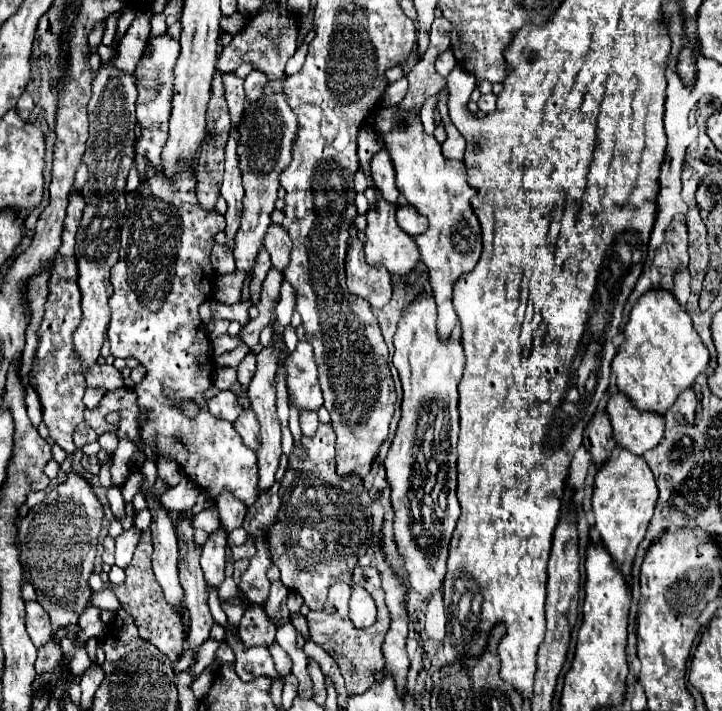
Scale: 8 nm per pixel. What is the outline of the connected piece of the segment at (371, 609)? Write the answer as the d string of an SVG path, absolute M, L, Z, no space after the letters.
M352 586L350 620L358 628L366 628L376 620L376 604L370 594L358 586Z

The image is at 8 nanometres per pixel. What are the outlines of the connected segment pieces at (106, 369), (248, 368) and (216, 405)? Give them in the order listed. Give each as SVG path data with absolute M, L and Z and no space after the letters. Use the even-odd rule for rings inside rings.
M94 365L89 374L89 370L86 373L86 385L87 387L103 387L106 390L116 390L116 388L122 388L124 386L124 382L122 382L122 376L120 376L120 372L114 368L114 365ZM98 370L102 370L99 373L95 373Z
M248 352L244 356L244 360L240 362L240 366L238 366L238 382L244 384L244 386L248 386L252 382L254 370L256 370L256 354Z
M230 390L218 392L212 400L208 400L208 410L216 418L222 418L222 420L228 420L228 422L234 422L240 414L240 406L236 404L236 394L230 392Z

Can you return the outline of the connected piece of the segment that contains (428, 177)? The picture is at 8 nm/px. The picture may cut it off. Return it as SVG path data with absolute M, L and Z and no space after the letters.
M406 114L406 118L402 118L400 130L376 134L376 138L384 142L384 150L390 154L396 170L396 188L400 194L420 214L428 216L428 230L416 236L414 242L430 274L430 286L438 304L438 332L442 338L446 338L458 320L452 306L452 284L464 272L474 268L482 252L482 230L470 202L476 190L466 182L464 162L444 158L442 144L424 132L418 114Z

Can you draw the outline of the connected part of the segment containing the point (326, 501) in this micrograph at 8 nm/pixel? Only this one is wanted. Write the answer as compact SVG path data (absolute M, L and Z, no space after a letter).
M330 422L328 424L320 424L318 430L314 432L314 436L302 436L300 442L294 442L294 450L288 456L288 470L286 470L286 474L284 474L284 478L280 482L280 490L278 490L280 510L276 514L276 522L270 524L268 530L266 530L266 538L268 538L272 562L278 566L278 570L282 574L282 582L288 588L294 588L296 592L300 592L302 598L304 598L304 602L306 602L306 606L310 610L322 610L322 606L326 602L326 594L328 594L328 586L330 584L334 584L334 582L346 582L348 586L352 586L350 574L352 574L354 566L358 564L358 558L362 554L366 554L366 550L370 548L370 540L372 540L372 498L368 496L368 492L366 492L366 488L364 488L364 484L362 484L360 478L354 478L354 476L350 476L350 478L338 478L338 474L336 474L336 460L334 460L334 454L336 454L334 444L336 444L336 434L334 434Z

